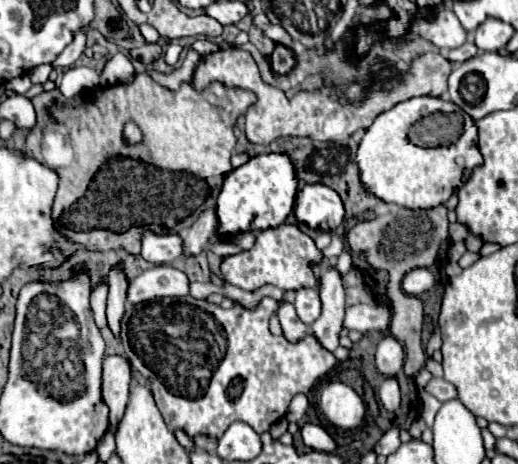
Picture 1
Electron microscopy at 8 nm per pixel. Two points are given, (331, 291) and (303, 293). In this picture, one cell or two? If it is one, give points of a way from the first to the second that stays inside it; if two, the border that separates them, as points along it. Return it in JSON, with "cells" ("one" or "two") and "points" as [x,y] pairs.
{"cells":"two","points":[[309,327],[314,322],[316,322],[316,320],[318,320],[318,318],[320,318],[321,316],[321,300],[319,290]]}

